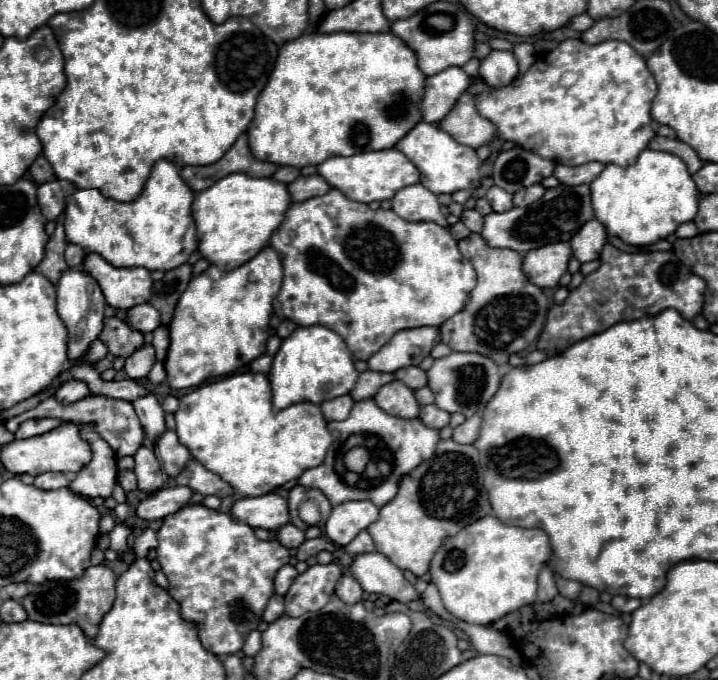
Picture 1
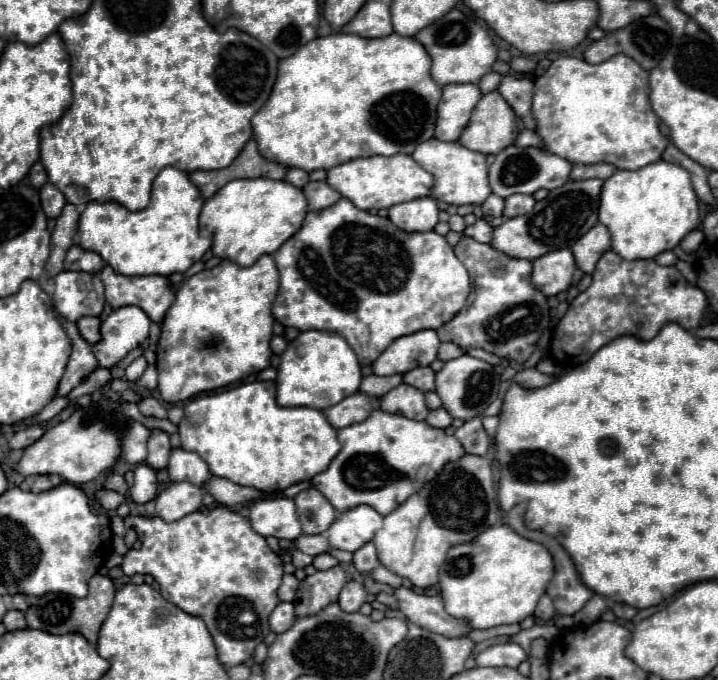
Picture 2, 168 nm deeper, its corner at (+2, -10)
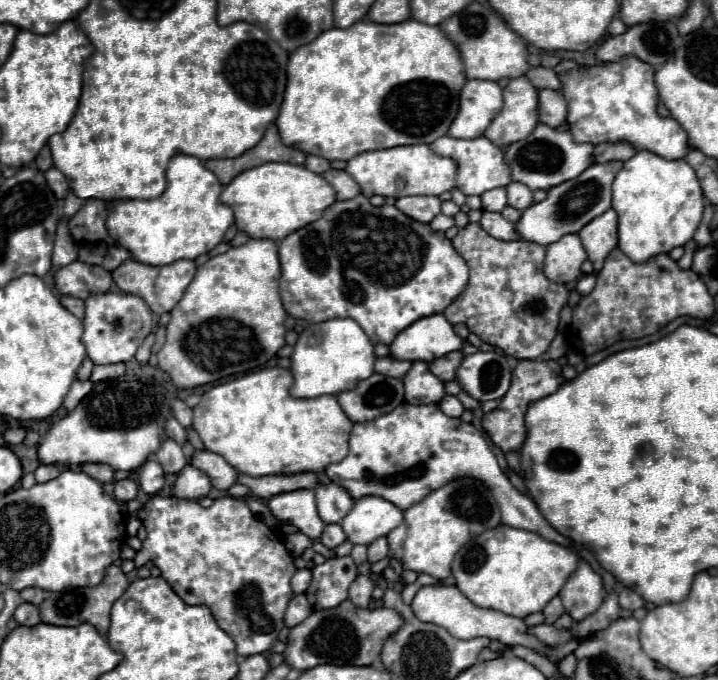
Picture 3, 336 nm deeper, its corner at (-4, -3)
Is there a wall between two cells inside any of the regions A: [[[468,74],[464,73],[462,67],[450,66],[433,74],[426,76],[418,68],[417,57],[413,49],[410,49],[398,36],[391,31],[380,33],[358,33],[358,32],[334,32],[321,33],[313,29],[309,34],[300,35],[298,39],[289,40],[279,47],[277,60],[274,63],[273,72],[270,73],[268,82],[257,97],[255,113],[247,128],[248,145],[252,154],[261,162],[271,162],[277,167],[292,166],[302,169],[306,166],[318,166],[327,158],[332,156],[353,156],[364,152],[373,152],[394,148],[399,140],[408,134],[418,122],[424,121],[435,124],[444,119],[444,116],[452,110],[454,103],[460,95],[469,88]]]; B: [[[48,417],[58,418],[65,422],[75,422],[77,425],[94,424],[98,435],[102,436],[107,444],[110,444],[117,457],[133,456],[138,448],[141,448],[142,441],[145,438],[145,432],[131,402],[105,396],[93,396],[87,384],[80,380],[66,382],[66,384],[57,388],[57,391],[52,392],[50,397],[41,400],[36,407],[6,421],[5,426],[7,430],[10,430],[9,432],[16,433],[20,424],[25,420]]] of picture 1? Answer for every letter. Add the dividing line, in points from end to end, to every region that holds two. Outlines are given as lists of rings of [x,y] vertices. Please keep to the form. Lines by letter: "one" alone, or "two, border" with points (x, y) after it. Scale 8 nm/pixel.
A: two, border (427, 76), (424, 81), (424, 91), (418, 103), (422, 120)
B: two, border (52, 394), (58, 401), (66, 404), (90, 395)

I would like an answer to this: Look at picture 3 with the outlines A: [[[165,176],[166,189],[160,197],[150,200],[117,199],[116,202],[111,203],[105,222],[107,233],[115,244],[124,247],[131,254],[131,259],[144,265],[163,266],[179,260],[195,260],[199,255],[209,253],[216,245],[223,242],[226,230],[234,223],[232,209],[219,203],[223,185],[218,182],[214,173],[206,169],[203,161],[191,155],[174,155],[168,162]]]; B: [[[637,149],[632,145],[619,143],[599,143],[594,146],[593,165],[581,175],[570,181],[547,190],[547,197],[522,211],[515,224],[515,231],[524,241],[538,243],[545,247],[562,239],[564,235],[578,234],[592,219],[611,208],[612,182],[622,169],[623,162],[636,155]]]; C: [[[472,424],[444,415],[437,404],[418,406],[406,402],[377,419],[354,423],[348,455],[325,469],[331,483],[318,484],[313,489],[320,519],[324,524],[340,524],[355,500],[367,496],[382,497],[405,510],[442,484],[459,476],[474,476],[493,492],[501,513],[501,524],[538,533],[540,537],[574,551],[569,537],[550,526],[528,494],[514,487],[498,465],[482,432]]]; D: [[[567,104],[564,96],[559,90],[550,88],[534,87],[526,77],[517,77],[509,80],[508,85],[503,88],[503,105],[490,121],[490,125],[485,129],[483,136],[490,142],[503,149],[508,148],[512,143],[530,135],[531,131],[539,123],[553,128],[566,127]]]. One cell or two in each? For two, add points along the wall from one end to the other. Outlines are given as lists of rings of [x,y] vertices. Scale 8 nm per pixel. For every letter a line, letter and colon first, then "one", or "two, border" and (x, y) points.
A: one
B: two, border (622, 162), (609, 161), (593, 164)
C: two, border (331, 483), (334, 482), (339, 485), (354, 500)
D: two, border (537, 90), (537, 120), (539, 122)

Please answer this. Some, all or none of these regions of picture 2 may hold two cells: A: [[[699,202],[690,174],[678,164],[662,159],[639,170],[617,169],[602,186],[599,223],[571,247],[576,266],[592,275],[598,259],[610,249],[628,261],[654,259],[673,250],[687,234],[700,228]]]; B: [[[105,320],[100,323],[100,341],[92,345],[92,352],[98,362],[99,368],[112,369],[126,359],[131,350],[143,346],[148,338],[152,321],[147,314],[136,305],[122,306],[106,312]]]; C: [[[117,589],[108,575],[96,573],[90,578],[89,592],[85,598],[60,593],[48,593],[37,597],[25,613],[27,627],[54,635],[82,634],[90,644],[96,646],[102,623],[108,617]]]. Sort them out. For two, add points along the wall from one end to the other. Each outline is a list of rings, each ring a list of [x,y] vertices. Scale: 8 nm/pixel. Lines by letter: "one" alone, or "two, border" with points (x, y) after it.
A: two, border (599, 223), (602, 223), (608, 230), (611, 248)
B: one
C: one

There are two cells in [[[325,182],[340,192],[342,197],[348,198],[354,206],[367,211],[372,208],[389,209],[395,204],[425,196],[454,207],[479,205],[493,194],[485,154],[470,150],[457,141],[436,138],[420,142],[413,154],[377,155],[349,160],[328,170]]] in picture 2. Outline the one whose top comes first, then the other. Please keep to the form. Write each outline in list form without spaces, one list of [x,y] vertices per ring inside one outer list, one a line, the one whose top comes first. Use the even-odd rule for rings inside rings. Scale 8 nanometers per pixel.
[[[431,138],[416,146],[412,159],[435,179],[431,197],[447,205],[460,207],[465,204],[479,205],[493,194],[489,183],[489,166],[486,155],[470,150],[457,141],[443,141]]]
[[[399,153],[393,156],[377,155],[349,160],[328,170],[325,182],[340,192],[342,197],[348,198],[357,208],[370,211],[372,208],[389,209],[395,204],[431,196],[435,179],[412,159],[411,154]]]

